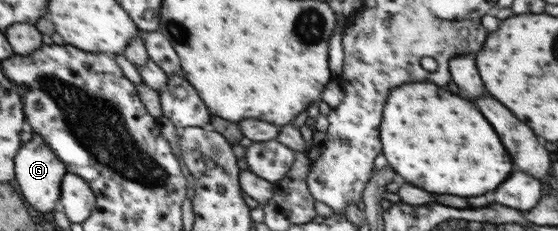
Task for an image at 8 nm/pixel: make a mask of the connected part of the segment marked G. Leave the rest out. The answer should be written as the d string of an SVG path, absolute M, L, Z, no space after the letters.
M33 133L32 138L22 145L16 158L16 167L17 183L21 187L21 193L27 197L27 201L43 213L53 211L62 199L62 183L69 171L67 164L53 153L53 149L42 135Z

